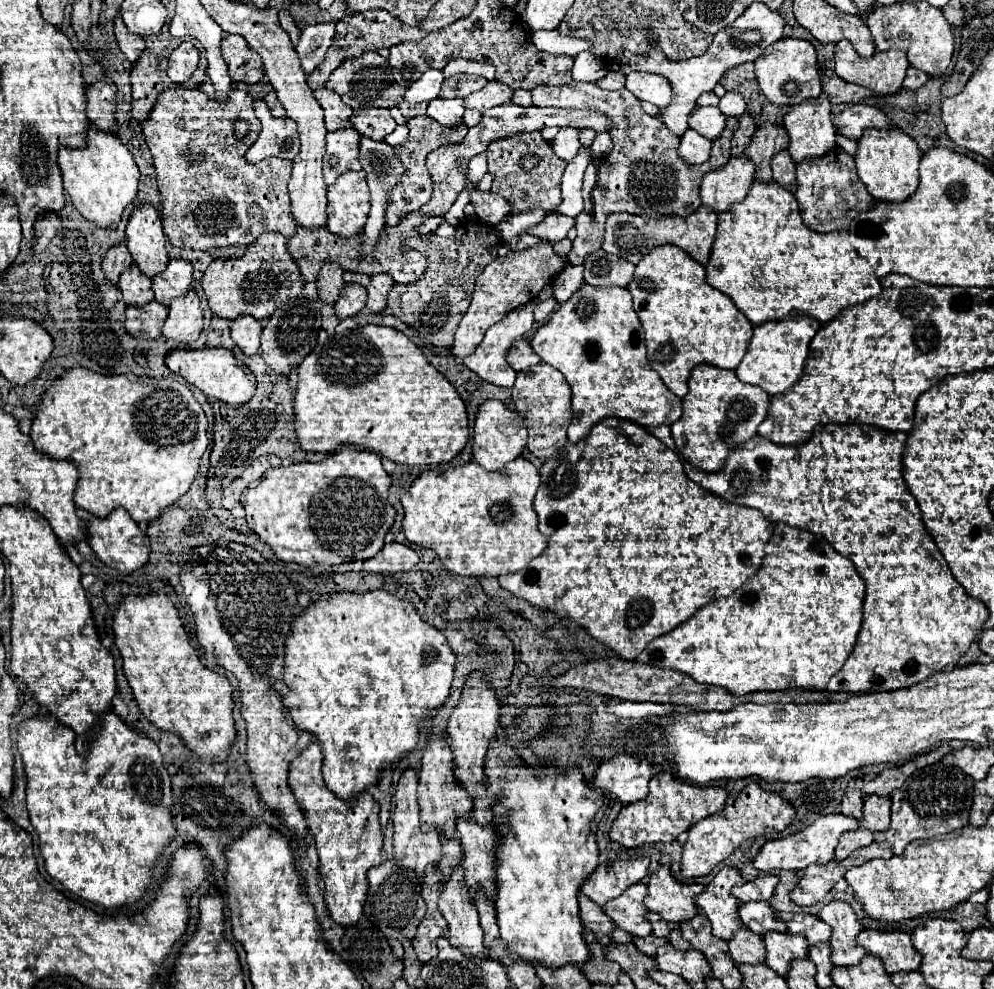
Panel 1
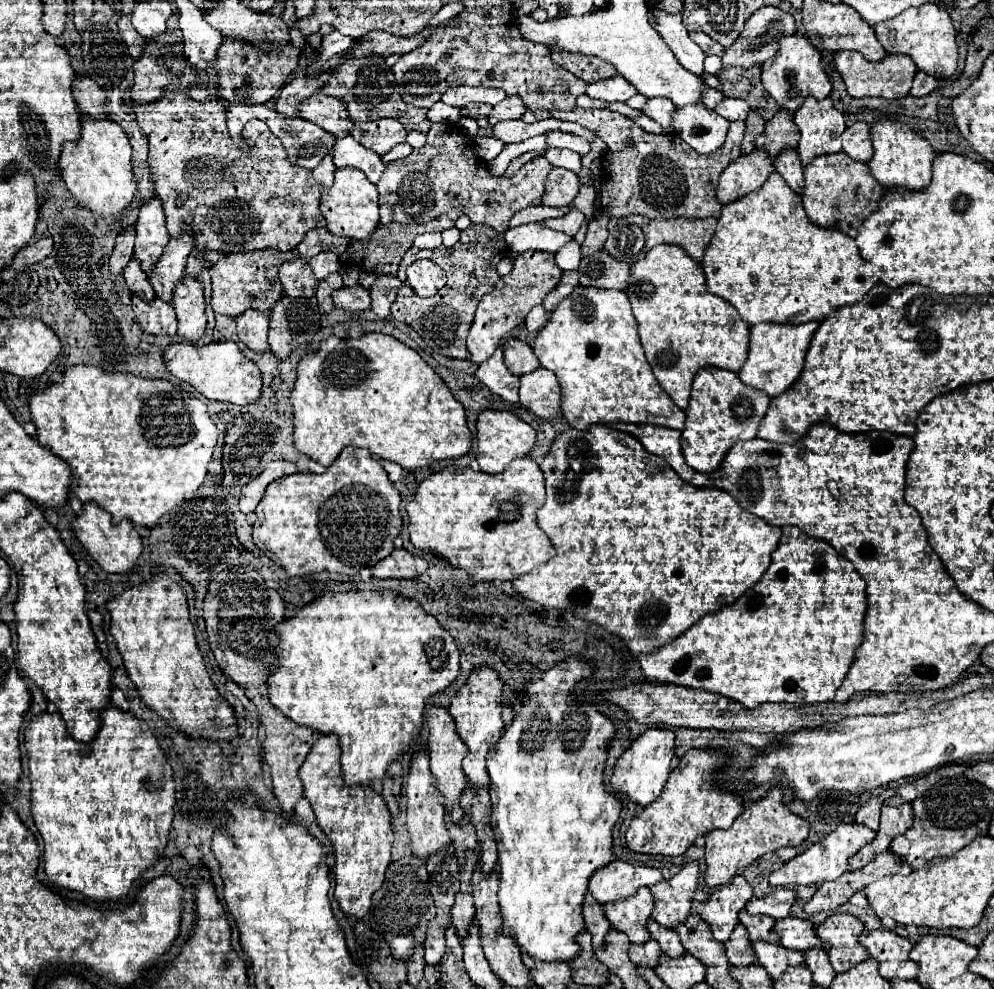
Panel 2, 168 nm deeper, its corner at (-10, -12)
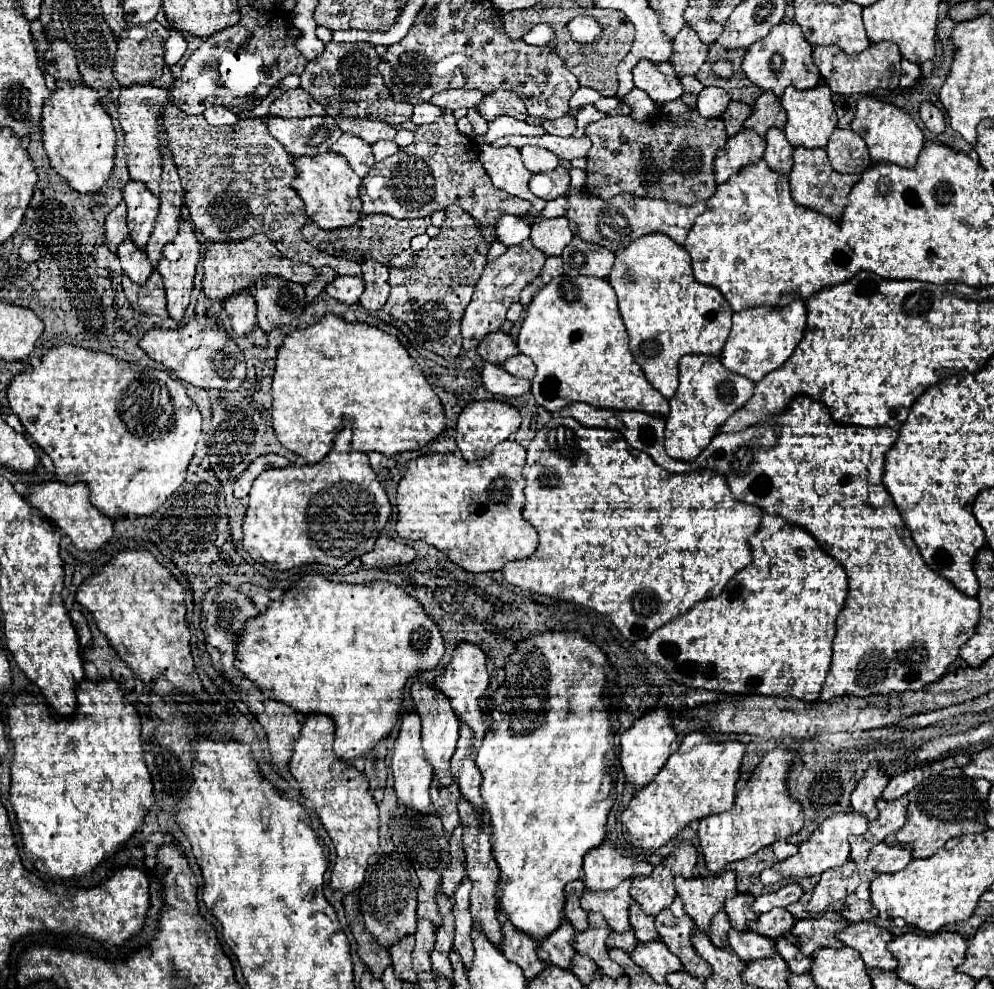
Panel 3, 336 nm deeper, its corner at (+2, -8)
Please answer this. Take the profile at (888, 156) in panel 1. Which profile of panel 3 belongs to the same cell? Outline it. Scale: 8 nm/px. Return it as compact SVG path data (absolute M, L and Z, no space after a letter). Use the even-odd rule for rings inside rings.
M862 97L856 103L856 115L852 119L852 129L866 141L872 161L888 161L900 167L914 167L918 153L924 145L924 135L916 121L892 103L884 103L876 97Z

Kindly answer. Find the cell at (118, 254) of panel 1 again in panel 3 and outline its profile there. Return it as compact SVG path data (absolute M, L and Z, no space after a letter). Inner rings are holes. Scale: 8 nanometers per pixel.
M120 201L116 209L106 217L106 243L110 249L118 249L118 245L128 237L128 225L126 225L126 203Z

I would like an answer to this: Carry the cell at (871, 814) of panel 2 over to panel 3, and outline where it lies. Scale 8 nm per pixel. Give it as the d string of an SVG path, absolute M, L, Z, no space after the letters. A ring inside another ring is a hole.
M882 763L868 765L864 777L860 779L860 783L852 793L852 809L864 813L868 821L874 821L878 817L876 799L882 795L886 785L888 785L888 775L882 771Z

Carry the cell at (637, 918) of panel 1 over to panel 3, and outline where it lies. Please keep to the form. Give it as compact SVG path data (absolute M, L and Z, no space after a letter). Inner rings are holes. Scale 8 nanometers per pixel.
M626 879L612 891L588 891L588 889L584 889L584 893L580 897L580 907L584 907L586 911L602 913L614 931L624 933L630 929L630 923L628 923L628 905L632 901L632 897L628 893L630 883L632 881Z

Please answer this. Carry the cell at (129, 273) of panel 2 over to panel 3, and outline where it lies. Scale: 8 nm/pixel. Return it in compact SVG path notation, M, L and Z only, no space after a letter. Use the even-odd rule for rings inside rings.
M126 237L120 247L118 247L118 257L122 263L124 273L138 285L142 285L150 273L152 273L152 263L148 261L148 255L144 253L144 249L138 249L130 237Z

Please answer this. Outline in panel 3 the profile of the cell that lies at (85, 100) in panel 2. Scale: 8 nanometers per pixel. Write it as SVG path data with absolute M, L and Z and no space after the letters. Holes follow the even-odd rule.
M56 39L50 43L48 51L44 53L44 69L56 81L58 79L82 81L74 49L62 39Z

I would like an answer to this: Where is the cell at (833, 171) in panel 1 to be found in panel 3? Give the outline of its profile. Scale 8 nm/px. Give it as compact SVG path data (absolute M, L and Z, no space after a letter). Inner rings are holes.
M796 147L794 149L794 165L792 165L792 171L790 171L788 179L790 179L792 197L798 205L816 209L816 211L824 213L826 217L830 217L834 221L840 221L842 211L846 207L846 201L848 201L848 195L850 195L850 189L854 187L854 183L858 183L860 175L836 173L830 167L830 161L828 161L828 155L826 155L824 149Z

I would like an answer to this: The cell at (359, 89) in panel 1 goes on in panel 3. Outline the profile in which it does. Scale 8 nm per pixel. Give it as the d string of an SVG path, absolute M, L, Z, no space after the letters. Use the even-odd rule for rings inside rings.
M330 41L326 43L326 49L320 57L308 61L304 73L300 75L300 87L308 91L326 109L326 115L330 117L366 117L390 125L402 125L412 117L412 105L392 99L376 69L378 61L380 57L374 51L374 45Z

